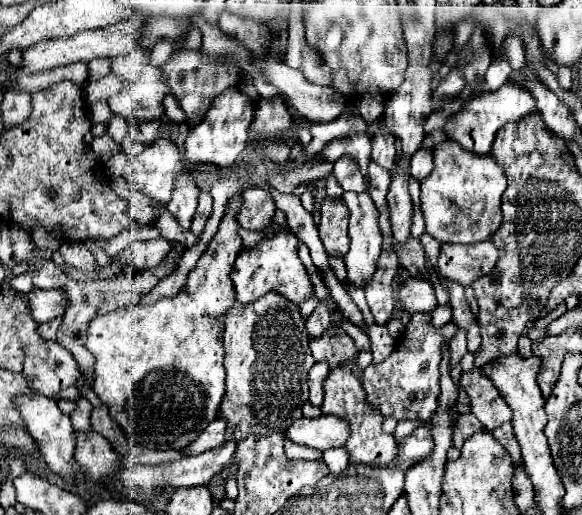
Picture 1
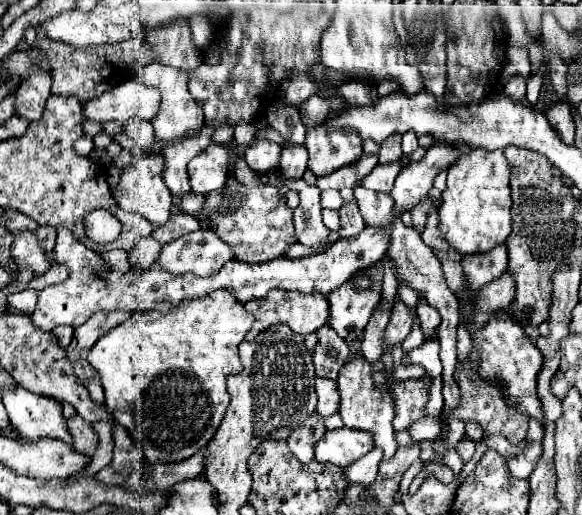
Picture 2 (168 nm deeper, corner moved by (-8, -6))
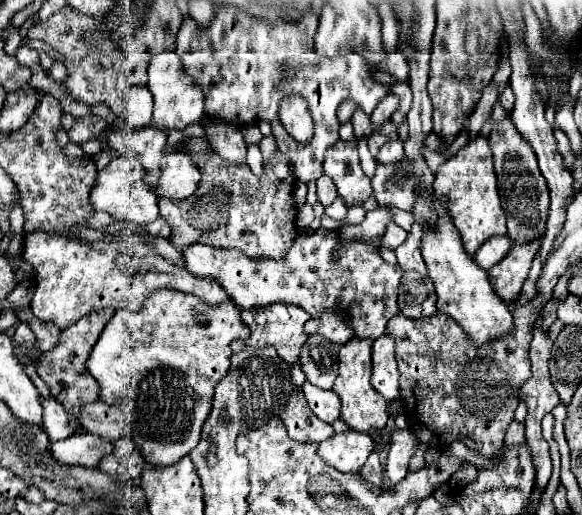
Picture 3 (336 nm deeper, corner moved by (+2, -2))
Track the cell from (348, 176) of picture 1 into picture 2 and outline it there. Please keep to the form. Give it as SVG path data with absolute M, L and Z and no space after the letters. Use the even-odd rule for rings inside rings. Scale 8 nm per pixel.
M390 162L390 164L378 164L368 176L362 178L362 186L368 186L374 192L384 192L390 194L394 180L398 176L398 172L402 170L400 162Z

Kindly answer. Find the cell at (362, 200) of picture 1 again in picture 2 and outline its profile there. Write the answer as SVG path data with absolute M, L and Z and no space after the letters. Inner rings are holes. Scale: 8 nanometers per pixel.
M382 264L368 268L366 274L372 278L372 290L364 290L364 294L352 290L352 282L348 280L340 290L328 294L330 302L330 318L328 326L346 342L360 340L364 328L368 326L372 312L380 298L382 288Z

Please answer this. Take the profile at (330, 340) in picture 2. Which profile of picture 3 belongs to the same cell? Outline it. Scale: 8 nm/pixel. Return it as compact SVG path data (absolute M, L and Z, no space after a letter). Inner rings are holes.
M310 338L302 346L300 364L306 374L306 380L318 388L332 388L338 374L338 354L332 342L322 338Z

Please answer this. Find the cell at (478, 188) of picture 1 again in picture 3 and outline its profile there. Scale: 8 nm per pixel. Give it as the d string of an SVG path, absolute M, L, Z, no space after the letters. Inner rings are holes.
M484 136L470 140L454 156L450 156L436 172L434 194L444 200L444 206L452 218L452 224L458 228L464 250L472 256L490 236L506 234L506 214L500 204L492 150Z

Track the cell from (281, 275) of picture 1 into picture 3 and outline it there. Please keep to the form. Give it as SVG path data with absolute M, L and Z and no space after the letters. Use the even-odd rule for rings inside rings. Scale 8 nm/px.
M274 304L274 306L266 306L266 310L240 310L240 316L242 316L242 322L250 328L250 338L244 342L236 340L232 344L232 352L240 352L246 346L264 348L264 346L272 344L272 346L276 346L278 356L282 360L286 360L288 364L298 360L300 348L308 340L308 336L304 334L304 324L306 324L306 320L310 320L310 314L306 314L298 308L284 306L284 304Z

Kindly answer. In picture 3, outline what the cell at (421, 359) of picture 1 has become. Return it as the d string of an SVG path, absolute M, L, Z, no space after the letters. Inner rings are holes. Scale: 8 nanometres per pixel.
M404 272L400 282L398 306L400 306L400 312L410 318L434 314L436 294L434 294L434 286L430 278L416 272Z

